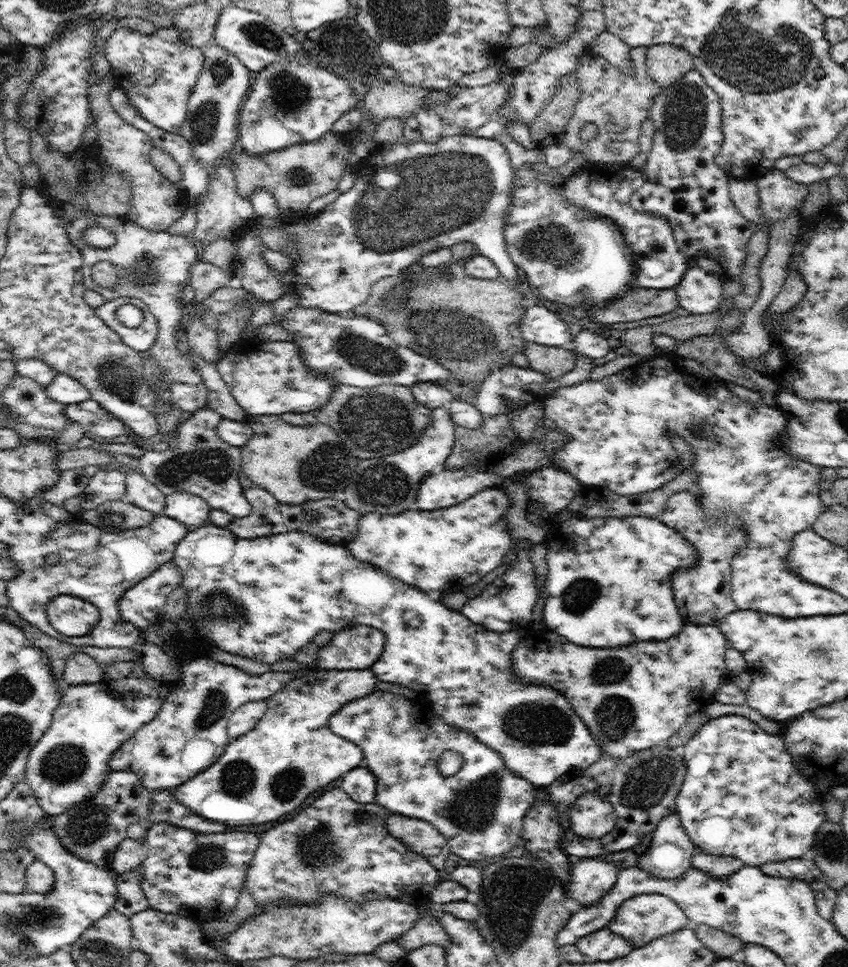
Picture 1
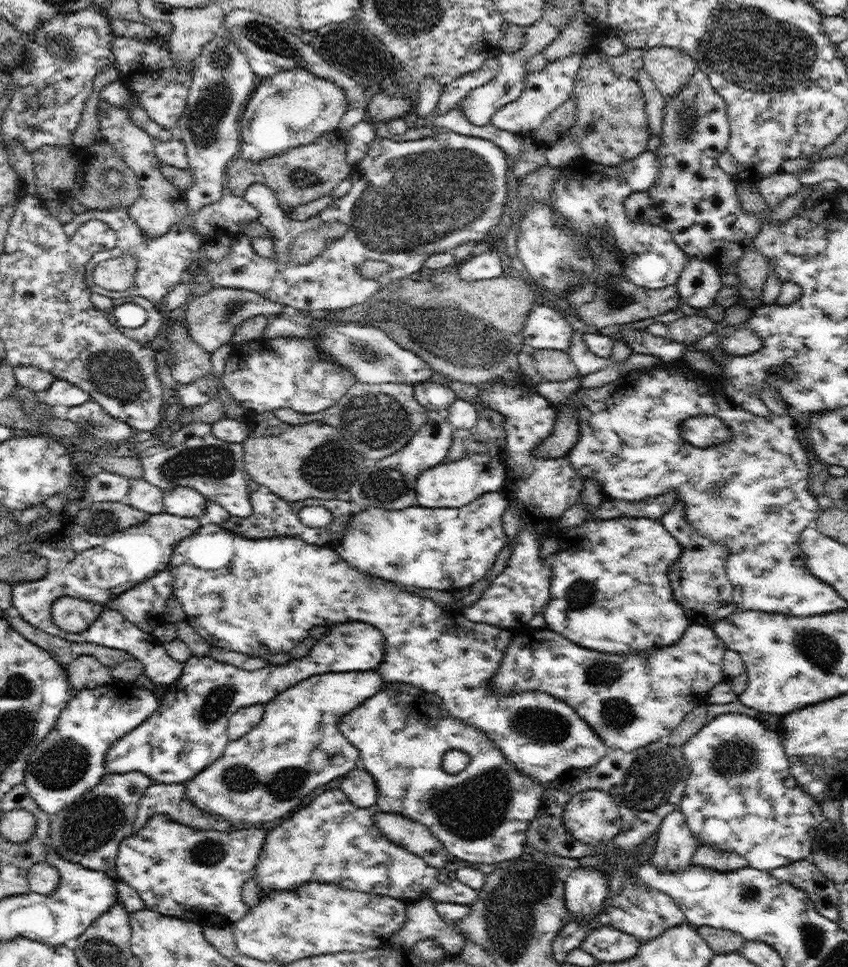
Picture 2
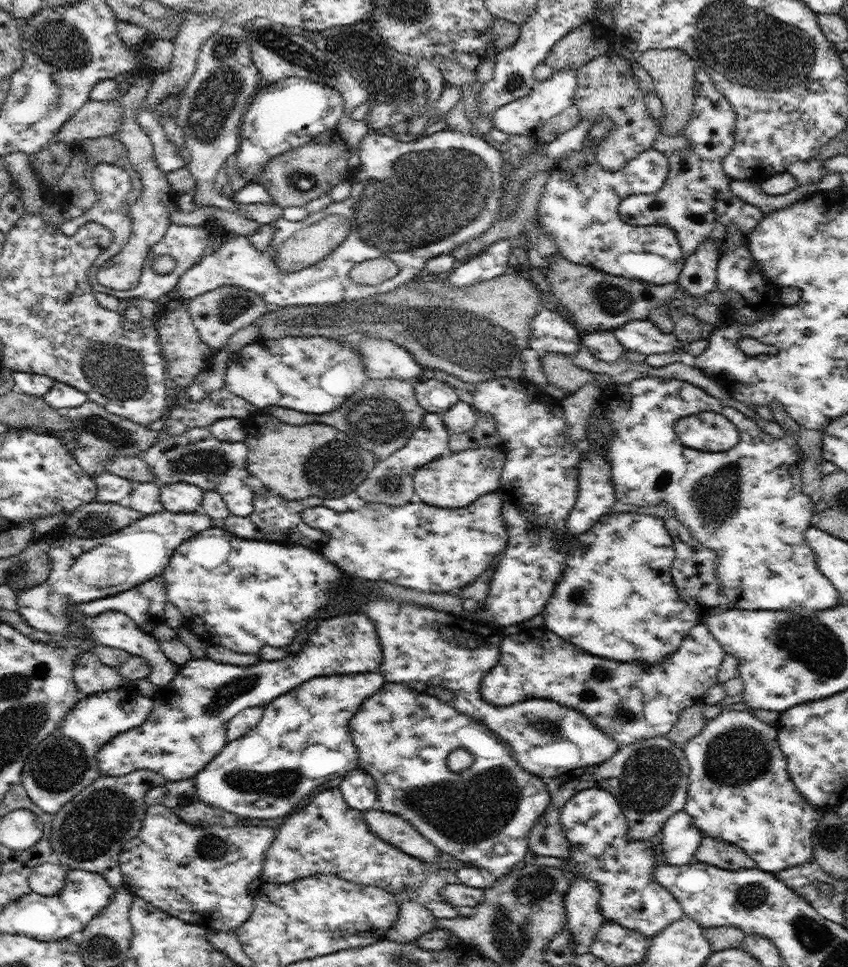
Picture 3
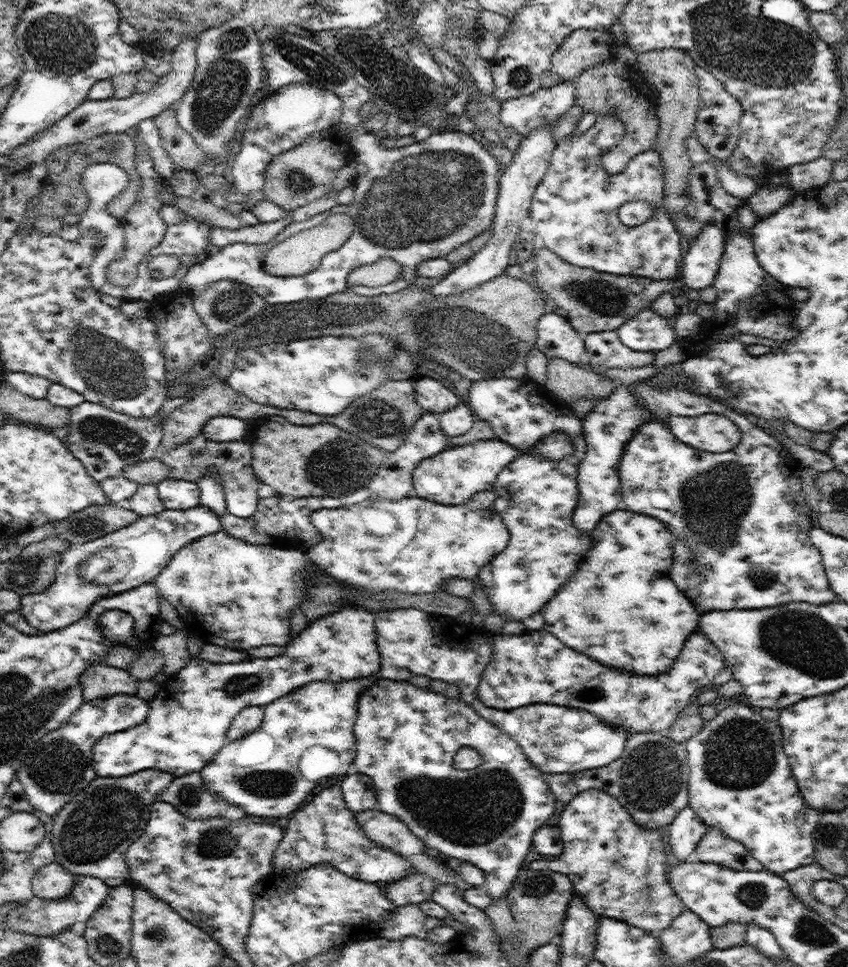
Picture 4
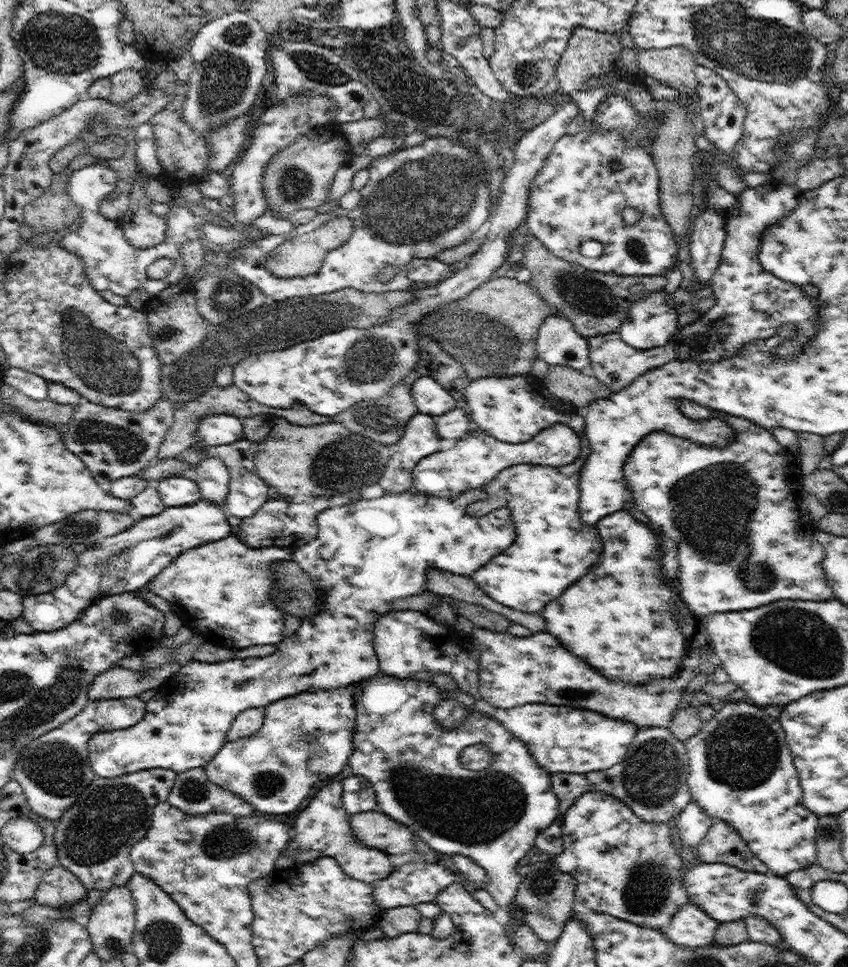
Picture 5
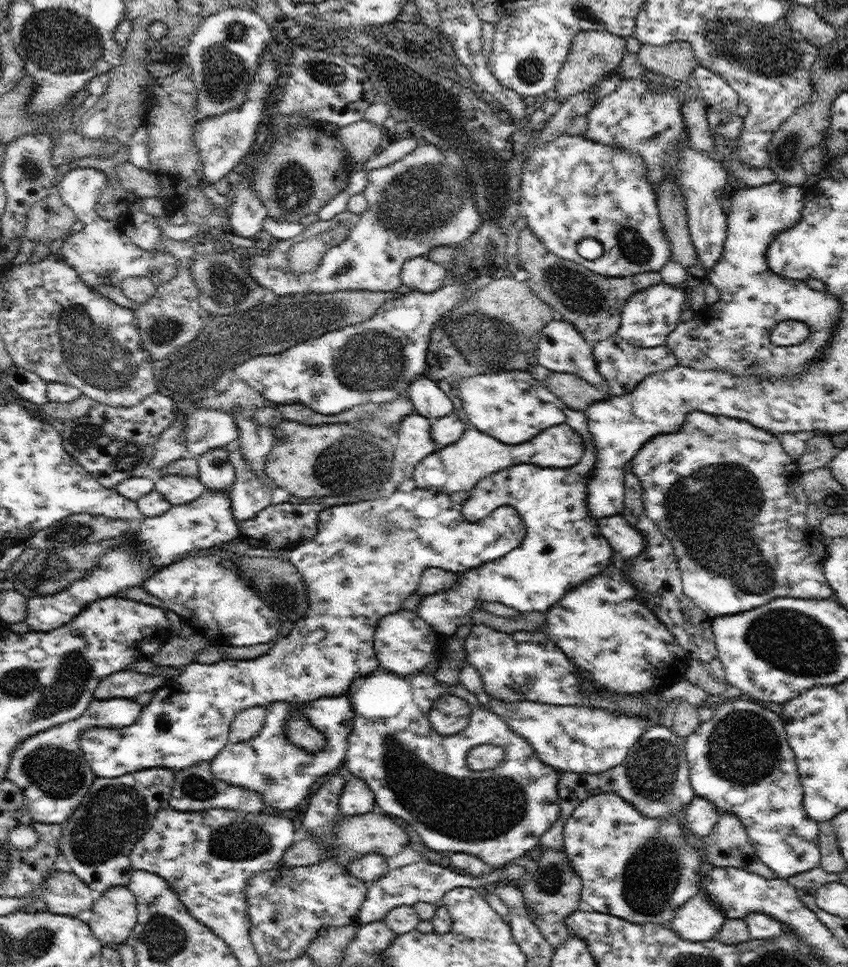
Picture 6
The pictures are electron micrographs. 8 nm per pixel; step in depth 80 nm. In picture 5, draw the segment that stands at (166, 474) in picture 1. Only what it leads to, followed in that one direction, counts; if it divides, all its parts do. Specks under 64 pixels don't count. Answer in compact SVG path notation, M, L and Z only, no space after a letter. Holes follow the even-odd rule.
M244 438L233 442L232 444L223 444L222 446L201 446L201 444L196 441L190 448L192 449L192 453L190 453L188 457L182 458L181 454L175 456L175 459L184 461L189 466L189 468L185 470L183 476L193 476L193 471L205 458L218 457L219 459L222 459L224 464L228 467L228 472L230 473L229 493L222 506L224 506L232 516L235 516L236 518L254 516L254 513L270 498L268 496L268 484L258 476L255 469L255 451L254 443L252 441Z

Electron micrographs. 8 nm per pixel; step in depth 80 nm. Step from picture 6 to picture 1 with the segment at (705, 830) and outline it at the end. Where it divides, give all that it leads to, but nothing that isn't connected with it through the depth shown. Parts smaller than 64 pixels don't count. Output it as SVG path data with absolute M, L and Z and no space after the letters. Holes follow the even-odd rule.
M676 811L665 816L651 836L650 846L636 865L639 869L663 879L677 879L693 872L691 862L697 846L686 834Z

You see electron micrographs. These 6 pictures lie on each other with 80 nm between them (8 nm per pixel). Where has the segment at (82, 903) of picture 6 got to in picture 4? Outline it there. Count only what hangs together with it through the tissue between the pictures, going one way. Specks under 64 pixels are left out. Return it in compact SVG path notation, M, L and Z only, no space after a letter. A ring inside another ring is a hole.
M51 862L36 871L33 878L33 894L46 900L66 898L77 883L77 877L59 862Z

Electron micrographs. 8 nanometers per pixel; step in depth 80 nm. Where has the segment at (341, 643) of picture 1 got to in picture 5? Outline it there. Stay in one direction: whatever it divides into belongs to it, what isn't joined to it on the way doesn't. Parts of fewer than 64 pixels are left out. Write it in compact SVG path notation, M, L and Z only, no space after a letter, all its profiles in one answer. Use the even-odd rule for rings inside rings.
M483 488L470 489L464 494L457 496L455 499L438 498L430 495L426 496L425 494L412 490L403 493L390 493L378 499L352 500L348 505L333 508L330 507L319 512L317 514L317 525L319 526L319 531L316 538L308 542L308 544L303 544L301 548L294 551L292 561L295 564L298 564L302 571L308 572L308 576L312 577L312 581L314 581L314 585L318 587L318 591L323 594L322 608L320 608L320 611L322 612L318 612L318 614L314 614L314 616L304 617L302 622L300 622L300 627L296 629L296 632L292 636L289 636L288 640L284 638L280 643L275 644L276 652L273 652L268 656L262 658L234 658L217 662L216 664L193 659L192 661L187 662L184 666L181 666L178 672L175 672L170 678L164 680L164 683L156 689L156 695L149 701L145 702L146 714L138 724L117 731L97 732L90 737L87 751L89 754L91 769L98 777L114 778L121 774L138 772L139 770L156 767L174 770L177 774L186 772L189 769L205 767L228 741L227 732L239 712L245 711L247 708L267 707L269 704L272 704L277 700L288 696L296 696L302 692L312 691L312 689L337 690L338 688L344 688L353 683L365 683L370 677L375 677L380 674L381 668L379 667L379 660L375 653L375 647L378 641L373 640L378 640L378 625L383 617L388 617L390 615L388 608L391 606L393 600L410 597L411 595L428 591L428 570L448 571L452 572L452 574L458 574L464 577L473 577L476 571L484 567L484 564L493 560L498 554L508 550L510 545L515 541L515 538L517 537L517 528L515 527L515 522L511 518L511 512L508 511L506 507L497 508L496 511L489 512L480 517L469 515L469 504L475 503L480 499L485 499L486 495L487 494L484 492Z

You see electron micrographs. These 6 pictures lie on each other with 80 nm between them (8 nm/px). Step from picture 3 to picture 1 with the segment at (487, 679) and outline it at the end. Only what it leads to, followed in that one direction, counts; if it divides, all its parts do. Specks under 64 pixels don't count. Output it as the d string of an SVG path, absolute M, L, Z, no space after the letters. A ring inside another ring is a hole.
M686 623L678 635L669 638L668 640L642 640L642 642L635 642L634 644L627 644L626 646L618 646L616 648L586 648L586 646L578 646L568 642L567 638L560 636L557 632L548 632L546 627L542 629L534 629L529 627L524 634L523 639L514 645L512 651L512 670L517 678L521 678L524 683L545 685L546 687L554 688L562 693L574 712L584 721L592 736L597 740L600 748L603 750L603 756L613 756L620 759L628 758L634 753L642 749L649 749L658 745L666 746L669 738L682 728L688 716L696 711L706 710L708 704L716 702L714 695L723 684L731 680L731 672L727 669L725 663L725 652L729 647L726 637L720 632L717 625L704 624L690 624Z

